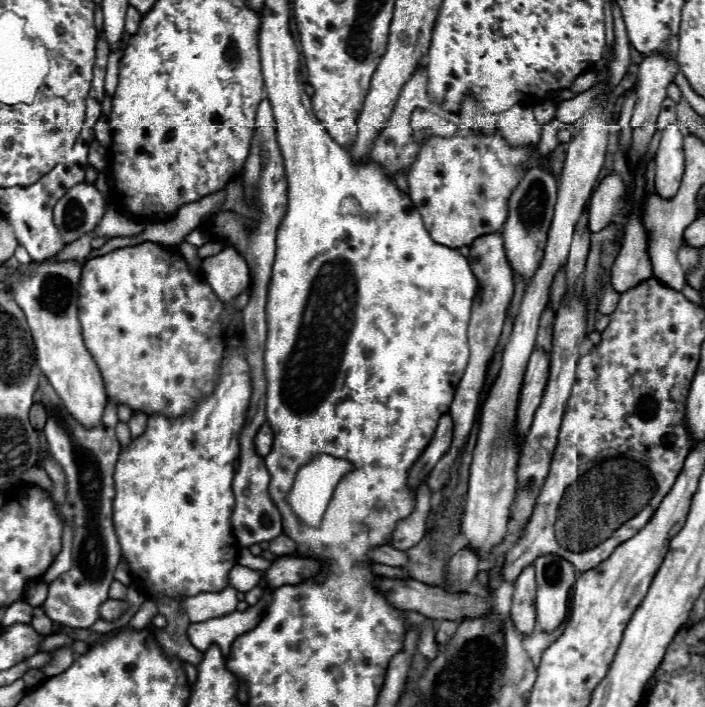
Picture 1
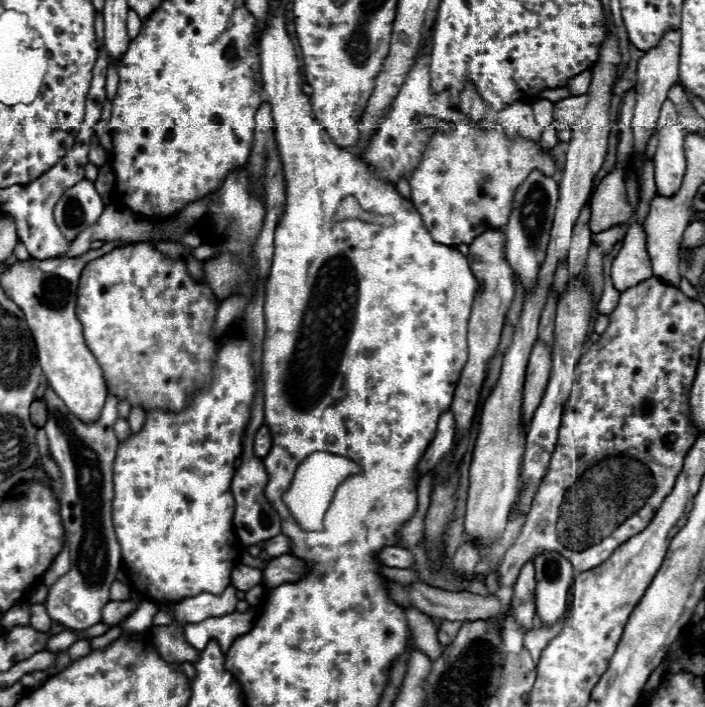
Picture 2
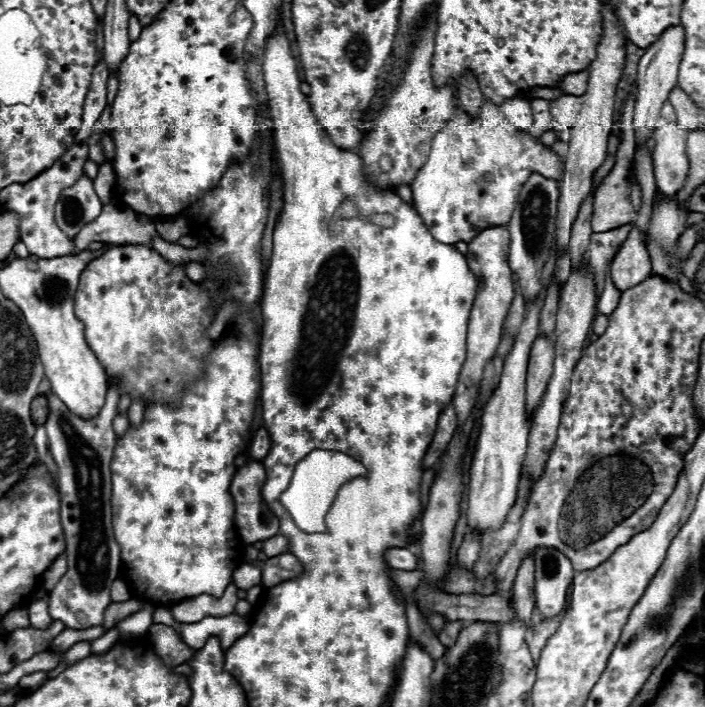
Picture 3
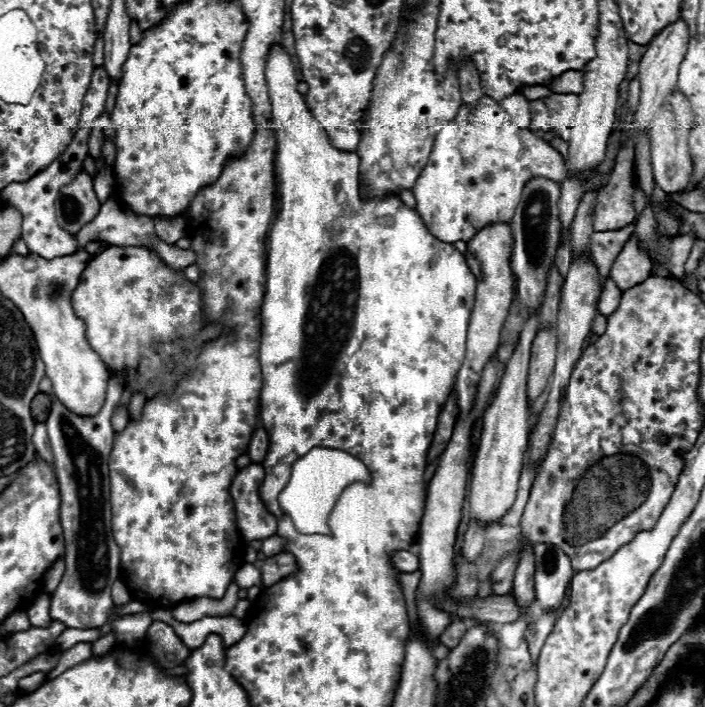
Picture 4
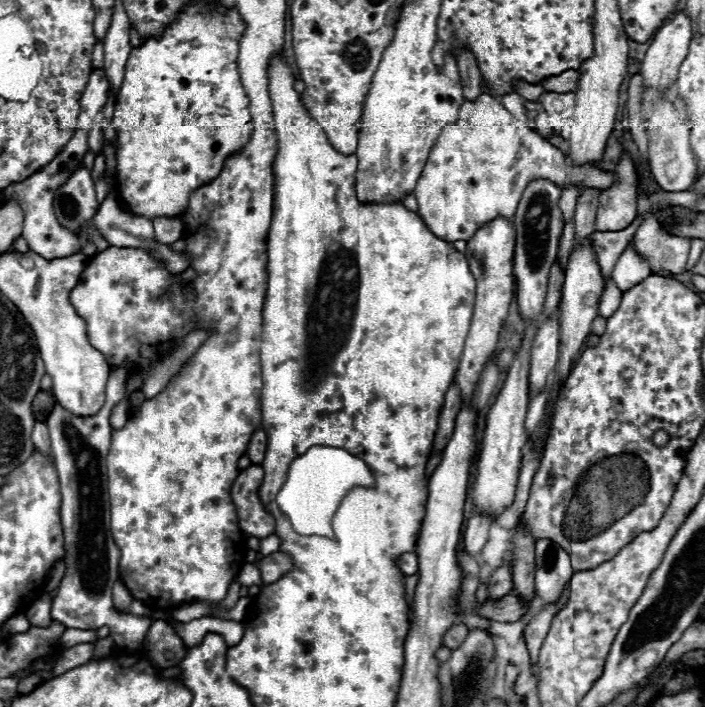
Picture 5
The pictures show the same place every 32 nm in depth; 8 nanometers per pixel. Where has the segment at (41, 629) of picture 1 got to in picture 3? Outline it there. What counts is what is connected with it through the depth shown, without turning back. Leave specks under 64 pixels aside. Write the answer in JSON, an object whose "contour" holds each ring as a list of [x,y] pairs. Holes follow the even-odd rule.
{"contour":[[[48,596],[42,600],[36,600],[28,606],[28,614],[30,614],[30,624],[38,630],[46,630],[52,624],[52,618],[48,614]]]}

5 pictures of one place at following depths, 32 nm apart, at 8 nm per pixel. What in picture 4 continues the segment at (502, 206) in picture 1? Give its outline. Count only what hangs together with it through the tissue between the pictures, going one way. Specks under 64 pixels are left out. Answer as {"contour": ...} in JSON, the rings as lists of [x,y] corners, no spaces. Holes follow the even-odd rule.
{"contour":[[[482,96],[474,112],[460,106],[458,118],[446,124],[434,138],[430,158],[416,178],[412,194],[416,198],[416,212],[434,238],[446,244],[458,240],[470,242],[482,226],[490,222],[510,222],[522,188],[532,176],[560,184],[566,174],[564,158],[550,144],[510,122],[498,102]]]}

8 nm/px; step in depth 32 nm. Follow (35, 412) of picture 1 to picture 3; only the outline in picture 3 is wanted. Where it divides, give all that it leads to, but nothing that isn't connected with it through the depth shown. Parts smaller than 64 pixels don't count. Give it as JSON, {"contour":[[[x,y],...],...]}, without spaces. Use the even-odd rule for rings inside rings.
{"contour":[[[36,396],[34,402],[32,402],[32,408],[30,408],[30,416],[34,418],[34,424],[40,426],[46,422],[48,418],[48,402],[44,396]]]}

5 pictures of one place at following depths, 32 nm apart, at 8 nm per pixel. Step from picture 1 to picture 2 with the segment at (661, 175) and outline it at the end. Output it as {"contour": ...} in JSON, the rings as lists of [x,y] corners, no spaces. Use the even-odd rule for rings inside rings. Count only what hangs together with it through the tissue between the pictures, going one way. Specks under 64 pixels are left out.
{"contour":[[[656,126],[658,148],[654,154],[654,172],[656,172],[656,192],[664,198],[670,198],[682,186],[686,172],[684,156],[684,130],[680,126]]]}

